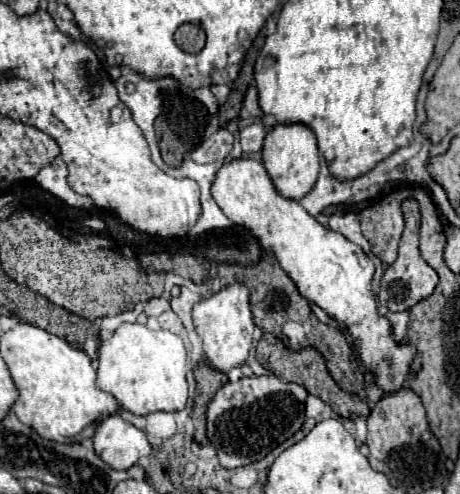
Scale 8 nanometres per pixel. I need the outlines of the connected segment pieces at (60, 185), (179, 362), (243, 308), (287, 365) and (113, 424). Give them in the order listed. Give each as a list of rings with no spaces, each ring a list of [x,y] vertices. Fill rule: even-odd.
[[[57,156],[49,166],[43,166],[39,170],[39,174],[35,176],[35,182],[41,184],[47,192],[61,198],[63,202],[67,202],[73,208],[91,208],[93,206],[91,198],[79,196],[77,192],[73,192],[69,188],[69,184],[67,184],[67,166],[61,160],[61,156]]]
[[[123,324],[109,340],[103,340],[99,350],[97,386],[115,396],[123,410],[135,416],[151,412],[177,412],[187,404],[187,358],[183,340],[169,330],[149,330],[141,324]]]
[[[231,284],[221,288],[211,298],[201,300],[193,308],[195,330],[203,342],[203,354],[211,368],[219,372],[229,372],[231,368],[239,368],[245,364],[251,348],[253,336],[253,318],[249,308],[249,290],[243,284]]]
[[[265,332],[263,338],[261,338],[259,344],[257,344],[257,360],[259,360],[259,364],[261,364],[263,368],[271,370],[279,380],[283,380],[283,382],[295,382],[295,384],[305,386],[309,394],[319,396],[325,404],[331,404],[331,408],[333,408],[339,416],[351,418],[351,420],[355,420],[355,418],[359,418],[359,416],[369,416],[369,406],[367,406],[365,400],[361,400],[357,394],[343,392],[343,390],[335,384],[335,380],[333,380],[331,374],[327,372],[325,360],[323,360],[323,356],[321,356],[319,350],[307,346],[307,348],[303,348],[303,350],[299,350],[299,352],[291,352],[291,350],[285,348],[285,344],[283,344],[277,336]]]
[[[111,414],[97,424],[93,446],[97,456],[115,470],[127,470],[151,452],[145,432],[127,424],[119,414]]]

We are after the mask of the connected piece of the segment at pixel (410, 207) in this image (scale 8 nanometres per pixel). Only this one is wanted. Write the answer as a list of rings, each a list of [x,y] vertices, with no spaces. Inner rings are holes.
[[[407,198],[405,202],[401,202],[401,210],[405,214],[405,230],[399,242],[399,258],[385,268],[385,274],[381,278],[381,290],[377,294],[377,300],[391,312],[403,312],[409,310],[411,306],[415,306],[417,302],[425,300],[427,296],[431,296],[431,292],[437,286],[437,272],[423,260],[423,256],[419,254],[419,204],[415,198]]]

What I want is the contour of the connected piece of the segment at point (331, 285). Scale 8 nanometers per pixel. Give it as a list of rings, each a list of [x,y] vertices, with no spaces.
[[[239,158],[223,164],[211,192],[229,220],[251,230],[263,248],[273,250],[281,268],[291,276],[297,290],[309,302],[315,302],[331,318],[345,324],[351,336],[351,346],[357,350],[361,364],[375,374],[377,386],[385,394],[405,388],[415,348],[395,342],[387,318],[377,312],[375,296],[371,292],[375,272],[371,258],[343,234],[319,224],[297,200],[281,196],[265,166],[253,158]]]

